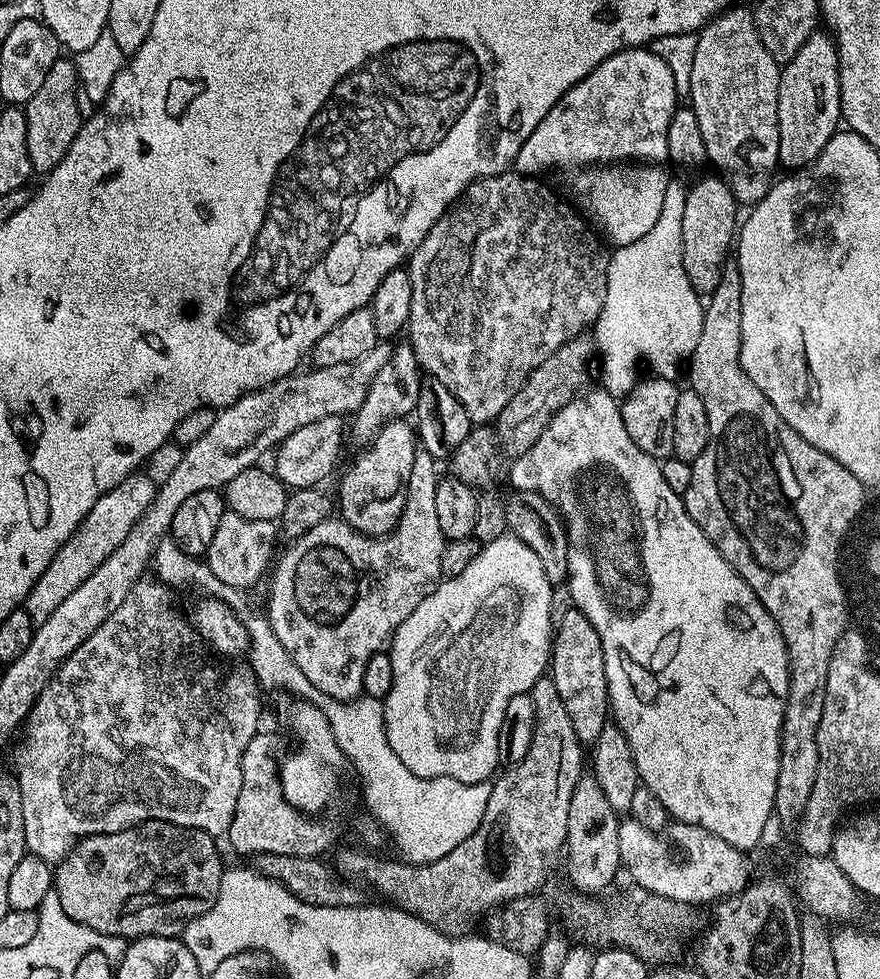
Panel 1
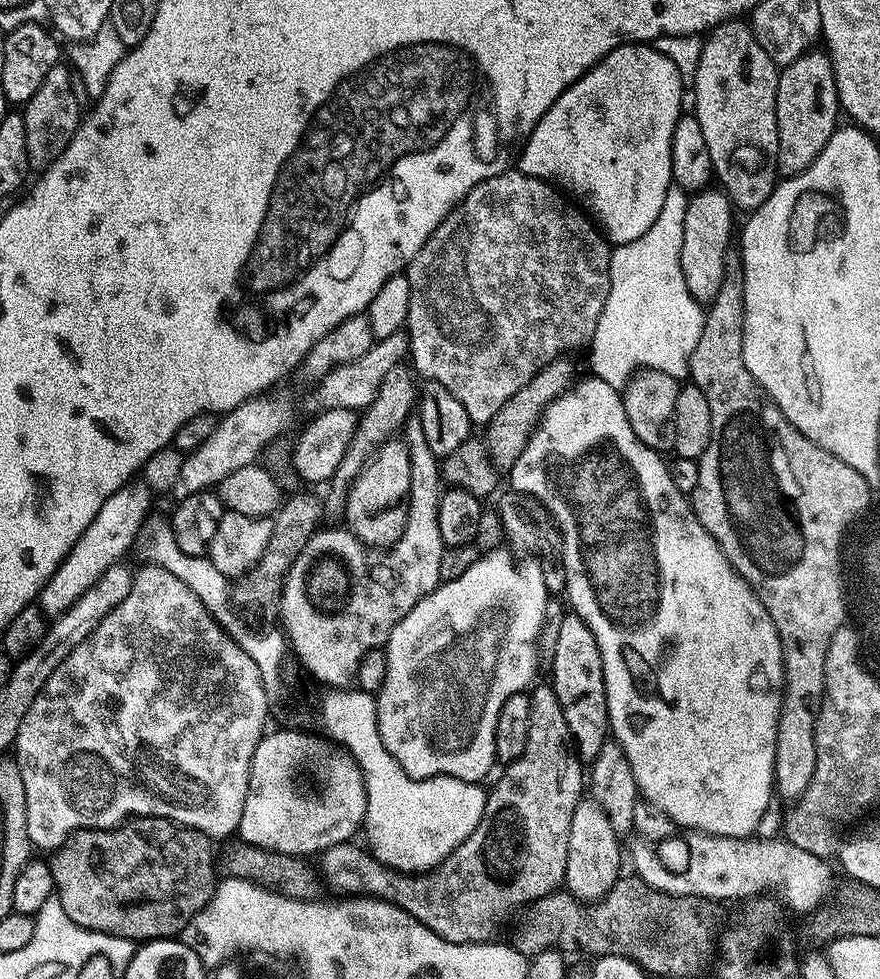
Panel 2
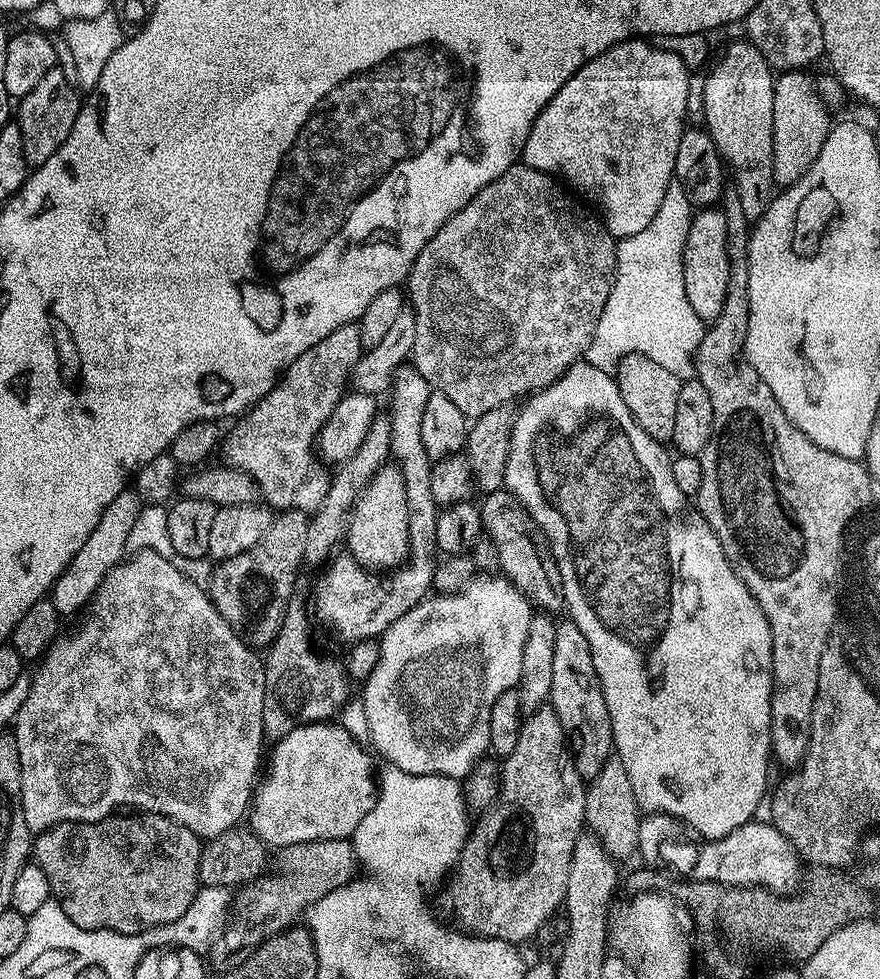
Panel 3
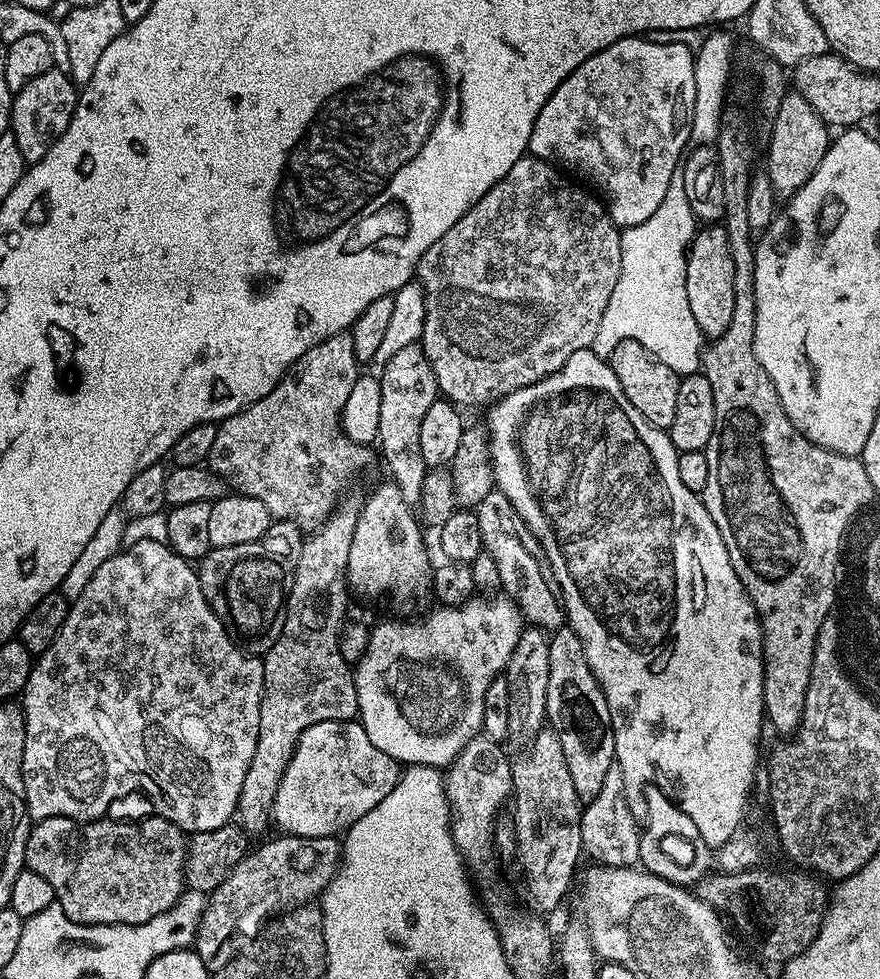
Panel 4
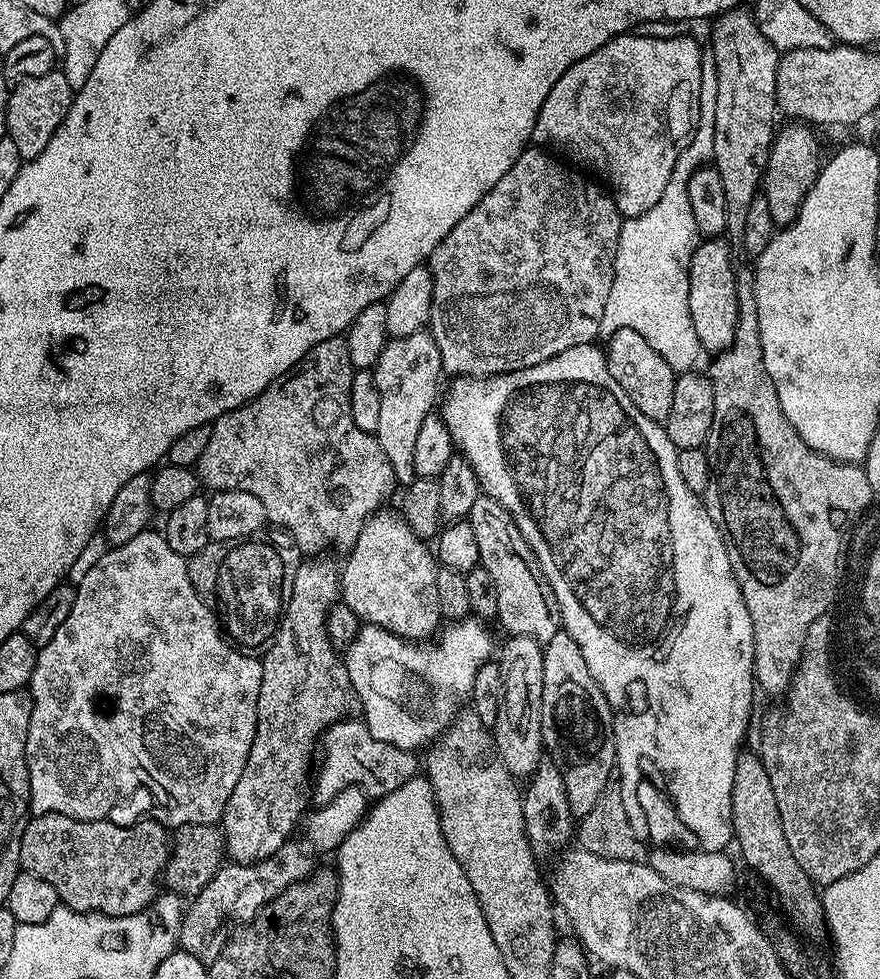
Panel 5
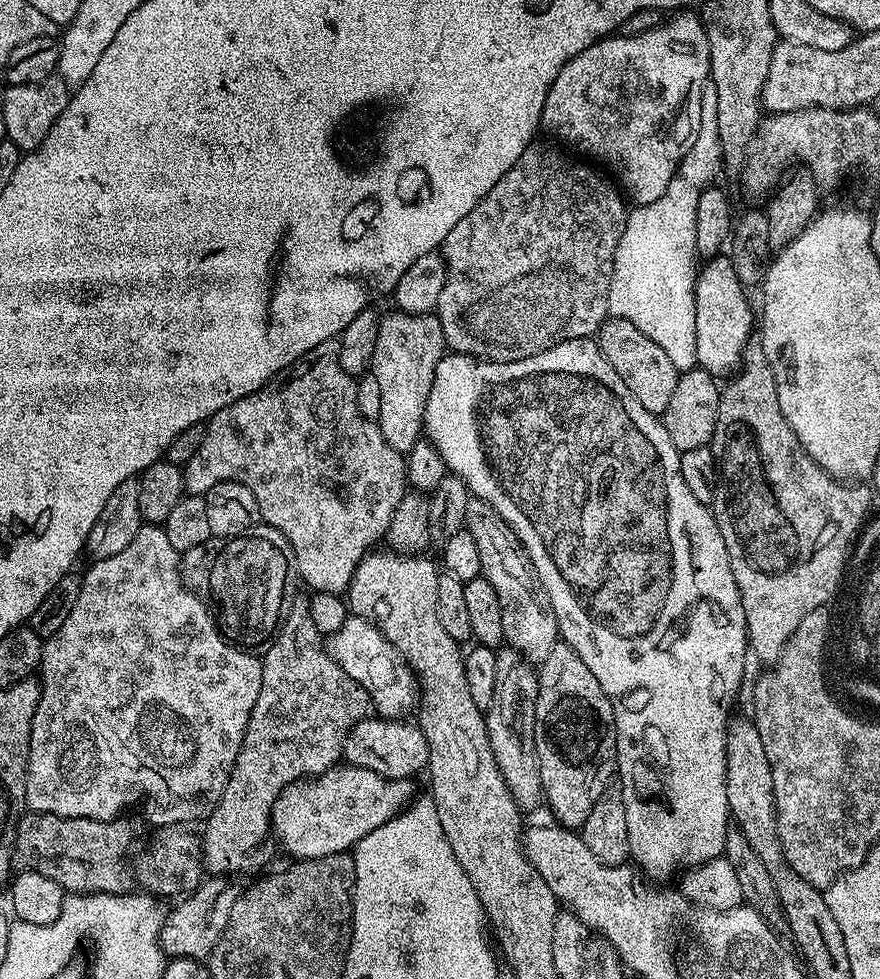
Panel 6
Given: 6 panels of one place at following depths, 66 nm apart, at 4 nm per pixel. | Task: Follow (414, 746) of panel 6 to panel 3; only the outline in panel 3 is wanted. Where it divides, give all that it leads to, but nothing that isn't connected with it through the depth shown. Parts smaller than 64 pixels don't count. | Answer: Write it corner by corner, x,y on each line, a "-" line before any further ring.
300,722
295,728
290,730
290,734
286,734
281,740
275,741
271,745
272,761
267,761
266,771
263,773
262,779
259,781
258,787
254,792
254,799
250,805
250,827
255,832
259,840
263,840
265,844
273,849
279,850
286,846
294,846
302,842
314,842
315,840
347,840
352,835
352,831
362,822
362,818
366,818
366,814
370,814
370,810
376,804
378,795
378,780
372,776
372,760
368,757
369,749
363,748
361,741
357,737
351,736
347,730
340,727
336,722

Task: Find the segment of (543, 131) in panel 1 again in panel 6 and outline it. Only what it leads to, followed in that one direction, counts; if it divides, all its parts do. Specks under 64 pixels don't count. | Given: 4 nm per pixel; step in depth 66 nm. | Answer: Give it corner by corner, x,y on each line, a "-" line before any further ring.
692,14
673,15
644,33
613,34
594,42
558,70
558,78
546,94
541,125
578,151
601,160
623,185
623,195
636,206
666,194
686,150
694,146
698,122
702,122
702,86
710,82
710,46
701,17
688,15

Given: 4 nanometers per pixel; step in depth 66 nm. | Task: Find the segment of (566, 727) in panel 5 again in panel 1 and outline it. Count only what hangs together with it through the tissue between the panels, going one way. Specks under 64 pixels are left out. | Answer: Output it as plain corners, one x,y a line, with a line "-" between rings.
568,606
555,621
551,639
552,681
554,686
558,686
558,694
562,698
562,706
566,706
566,714
570,718
570,726
574,726
574,734
580,739
581,745
591,746
595,744
598,734
602,734
602,730
610,723
602,638
598,638
598,630
590,626
590,618
586,618
586,614
582,614
575,606

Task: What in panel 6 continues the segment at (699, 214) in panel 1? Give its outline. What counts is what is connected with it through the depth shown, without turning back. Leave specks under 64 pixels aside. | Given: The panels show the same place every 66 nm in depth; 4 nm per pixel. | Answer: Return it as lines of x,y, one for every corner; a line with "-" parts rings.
721,254
705,259
696,273
694,290
694,326
698,342
697,365
711,376
728,378
739,369
744,347
754,332
754,308
748,301
746,285
734,271
731,255

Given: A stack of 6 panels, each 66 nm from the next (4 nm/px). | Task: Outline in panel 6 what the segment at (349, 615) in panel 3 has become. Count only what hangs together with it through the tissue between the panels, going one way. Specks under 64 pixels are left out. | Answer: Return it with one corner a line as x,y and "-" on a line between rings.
399,310
381,315
378,326
378,343
374,345
374,358
370,374
378,382
380,414
378,423
382,438
394,450
406,454
421,439
424,432
426,398
434,386
438,362
446,355
442,322
431,312
410,314

